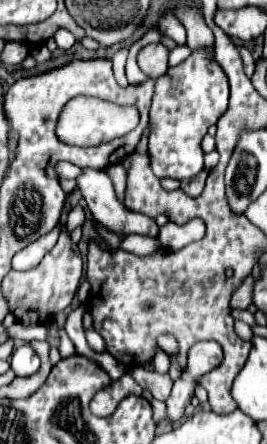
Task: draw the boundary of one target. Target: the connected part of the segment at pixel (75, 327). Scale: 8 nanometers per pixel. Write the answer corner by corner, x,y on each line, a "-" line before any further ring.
80,304
78,308
74,308
64,324
64,330
68,334
68,338
74,342
74,346
78,348
78,352
86,352
86,338
84,338
84,328
82,328
82,318
84,318
84,304

